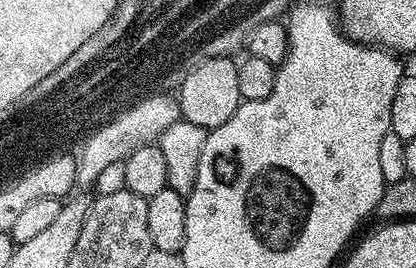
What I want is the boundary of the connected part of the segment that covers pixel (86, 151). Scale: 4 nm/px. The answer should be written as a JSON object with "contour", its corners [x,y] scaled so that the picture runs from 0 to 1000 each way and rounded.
{"contour":[[[409,343],[365,347],[346,354],[308,399],[298,422],[279,429],[269,451],[250,448],[238,485],[200,541],[200,560],[180,586],[180,705],[219,705],[236,653],[262,608],[281,608],[310,582],[322,556],[339,541],[358,541],[380,530],[382,507],[409,466],[435,444],[430,418],[430,366]]]}

